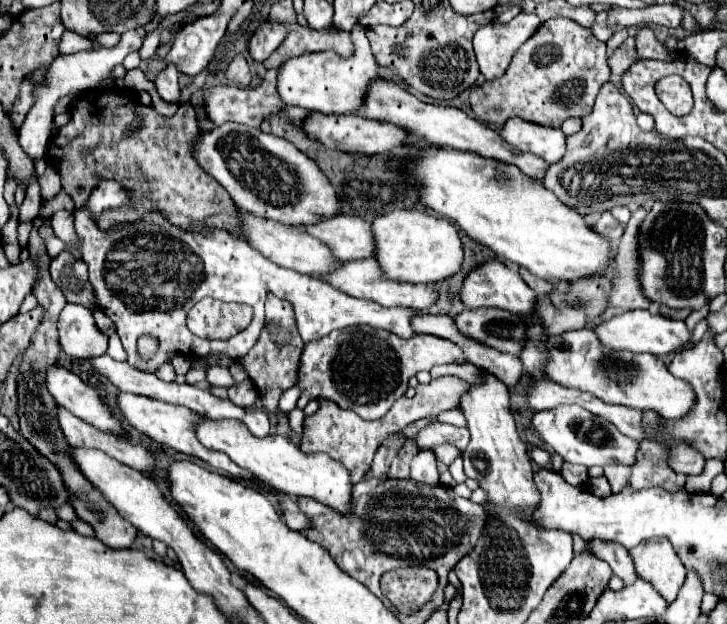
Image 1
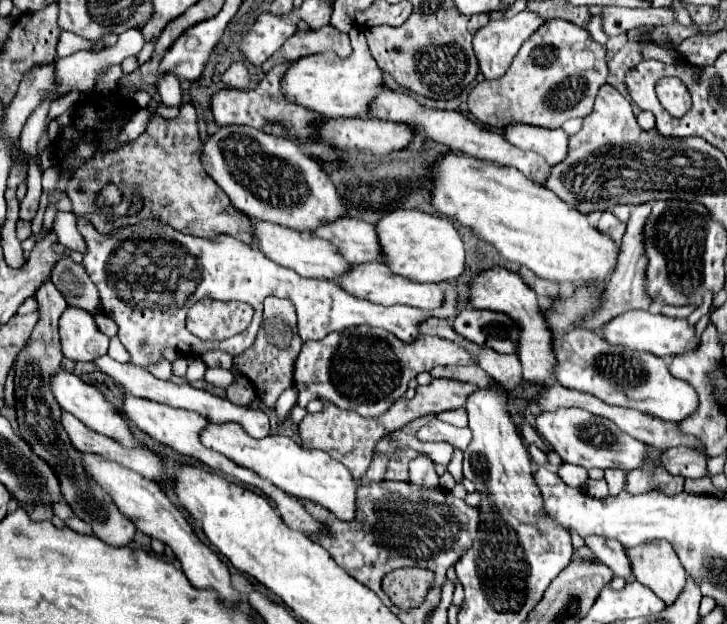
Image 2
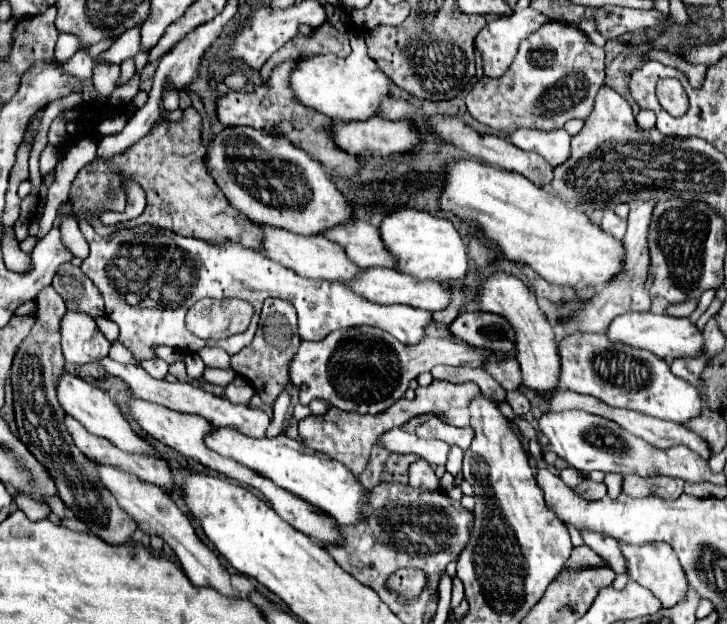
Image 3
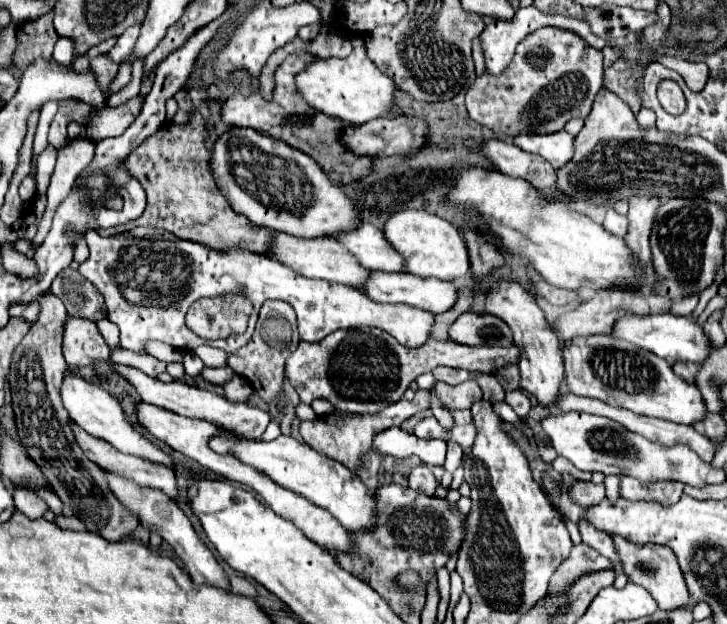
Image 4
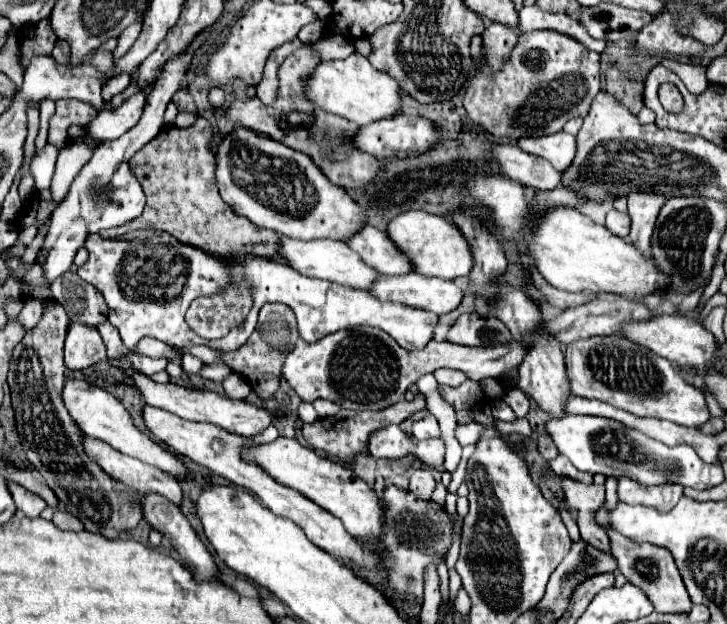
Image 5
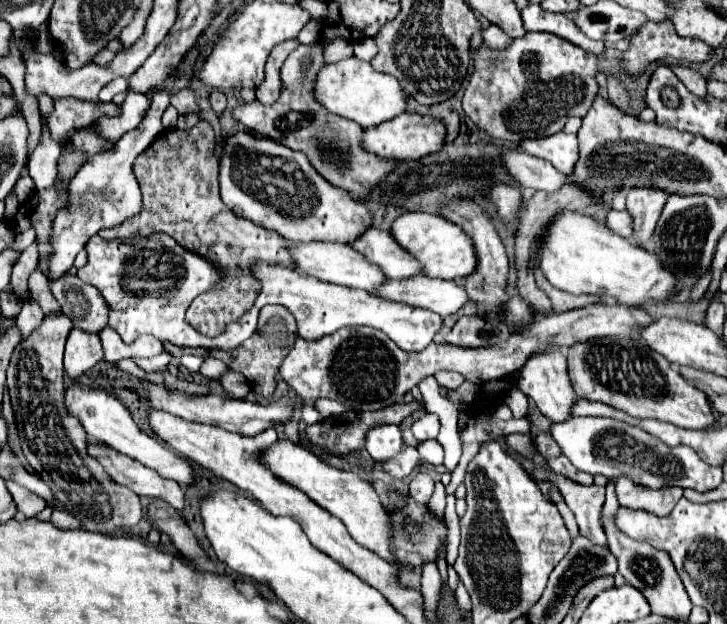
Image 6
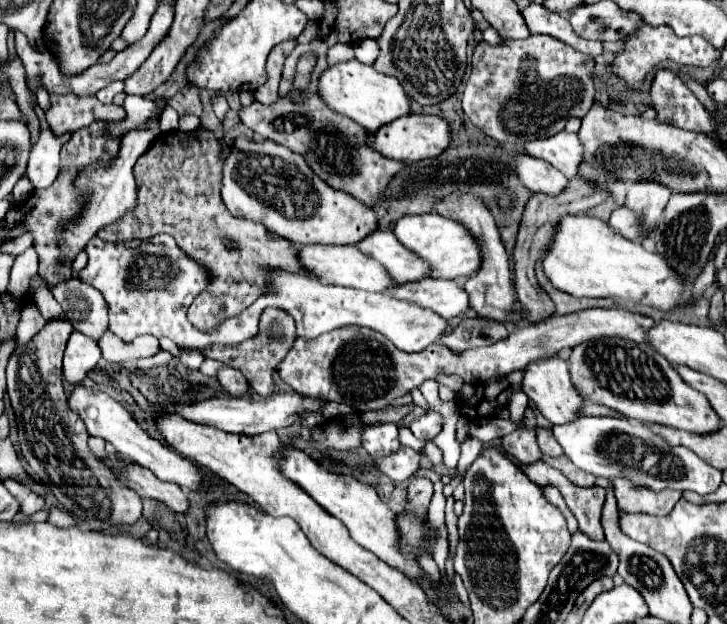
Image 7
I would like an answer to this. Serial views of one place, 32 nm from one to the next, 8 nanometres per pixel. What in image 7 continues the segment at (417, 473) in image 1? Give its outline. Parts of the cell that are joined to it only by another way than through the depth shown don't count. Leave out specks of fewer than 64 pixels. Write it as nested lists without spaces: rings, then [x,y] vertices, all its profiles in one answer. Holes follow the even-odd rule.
[[[414,476],[412,482],[408,484],[408,508],[416,510],[420,518],[426,516],[428,512],[428,502],[432,498],[432,482],[424,476]]]

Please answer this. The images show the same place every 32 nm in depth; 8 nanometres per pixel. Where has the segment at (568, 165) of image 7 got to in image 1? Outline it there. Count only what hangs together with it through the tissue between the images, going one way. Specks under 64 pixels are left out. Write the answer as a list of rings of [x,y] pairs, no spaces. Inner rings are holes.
[[[512,116],[498,130],[500,138],[520,152],[532,152],[544,158],[548,164],[554,164],[564,156],[564,132],[560,128],[548,128],[542,124],[534,124],[520,116]]]

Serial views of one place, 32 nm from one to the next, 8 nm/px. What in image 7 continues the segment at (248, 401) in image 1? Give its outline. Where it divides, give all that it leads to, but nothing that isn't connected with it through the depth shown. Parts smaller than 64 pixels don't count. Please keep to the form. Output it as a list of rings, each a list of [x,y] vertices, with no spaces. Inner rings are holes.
[[[224,366],[224,368],[220,370],[218,382],[222,384],[222,388],[224,388],[230,396],[246,396],[246,394],[248,394],[248,382],[246,382],[246,378],[244,378],[238,370],[232,370],[232,368]]]

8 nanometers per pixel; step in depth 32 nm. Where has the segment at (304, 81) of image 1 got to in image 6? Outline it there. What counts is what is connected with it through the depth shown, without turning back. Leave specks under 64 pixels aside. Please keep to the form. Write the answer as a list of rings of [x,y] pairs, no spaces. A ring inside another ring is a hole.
[[[350,56],[336,64],[324,64],[314,82],[314,98],[318,104],[328,108],[328,112],[354,120],[362,128],[392,120],[406,108],[406,96],[398,80],[384,72],[376,72],[370,62],[364,62],[358,56]]]

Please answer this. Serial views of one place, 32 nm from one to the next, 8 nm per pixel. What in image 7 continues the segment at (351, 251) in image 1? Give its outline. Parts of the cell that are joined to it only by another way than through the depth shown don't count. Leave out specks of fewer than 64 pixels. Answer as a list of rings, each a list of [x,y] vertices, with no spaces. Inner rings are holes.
[[[374,230],[364,240],[356,244],[356,248],[366,254],[372,260],[378,260],[384,264],[386,272],[392,276],[392,280],[400,282],[412,282],[430,276],[428,264],[414,256],[414,252],[408,252],[390,230]]]

